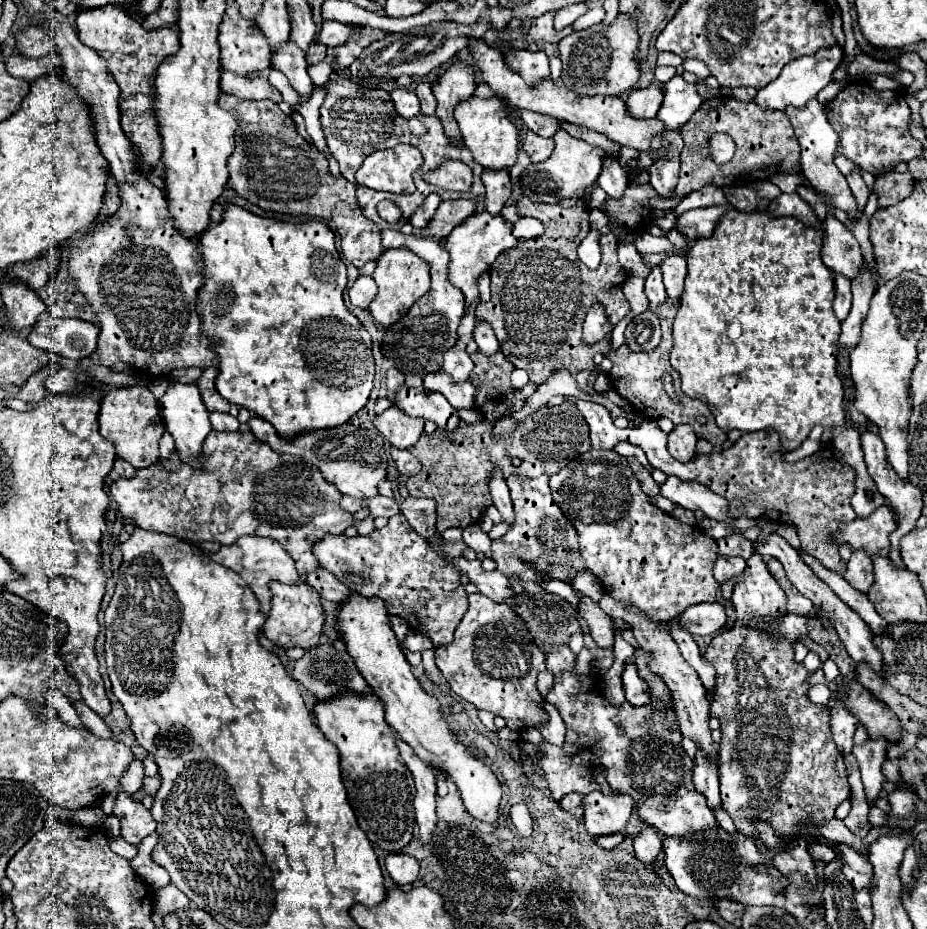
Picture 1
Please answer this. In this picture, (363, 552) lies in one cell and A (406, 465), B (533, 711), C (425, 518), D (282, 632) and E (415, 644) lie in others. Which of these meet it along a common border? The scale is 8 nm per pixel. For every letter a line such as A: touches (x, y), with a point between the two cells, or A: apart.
A: apart
B: touches (458, 625)
C: touches (412, 527)
D: apart
E: touches (425, 636)

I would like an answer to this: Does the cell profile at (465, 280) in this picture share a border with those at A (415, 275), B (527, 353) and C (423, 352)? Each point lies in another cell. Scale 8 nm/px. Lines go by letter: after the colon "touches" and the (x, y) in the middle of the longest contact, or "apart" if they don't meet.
A: apart
B: touches (497, 257)
C: touches (447, 274)

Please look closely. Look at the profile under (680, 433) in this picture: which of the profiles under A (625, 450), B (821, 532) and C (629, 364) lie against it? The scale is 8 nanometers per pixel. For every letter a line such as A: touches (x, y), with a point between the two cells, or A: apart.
A: apart
B: touches (675, 457)
C: touches (690, 427)

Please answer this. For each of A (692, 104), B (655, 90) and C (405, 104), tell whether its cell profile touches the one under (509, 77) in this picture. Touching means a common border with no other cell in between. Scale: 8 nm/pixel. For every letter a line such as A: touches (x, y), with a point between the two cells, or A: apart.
A: touches (662, 121)
B: touches (634, 116)
C: apart

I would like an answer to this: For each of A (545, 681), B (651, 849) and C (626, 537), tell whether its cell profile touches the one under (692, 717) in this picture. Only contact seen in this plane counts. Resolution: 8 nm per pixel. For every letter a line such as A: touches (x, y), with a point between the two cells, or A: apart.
A: apart
B: apart
C: touches (636, 607)

